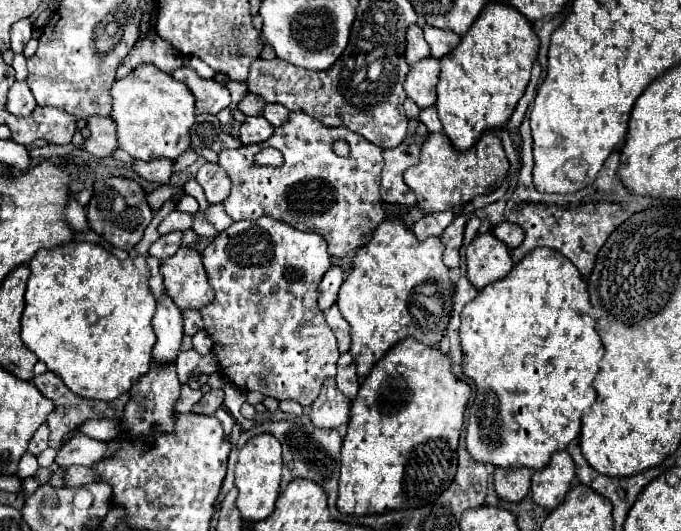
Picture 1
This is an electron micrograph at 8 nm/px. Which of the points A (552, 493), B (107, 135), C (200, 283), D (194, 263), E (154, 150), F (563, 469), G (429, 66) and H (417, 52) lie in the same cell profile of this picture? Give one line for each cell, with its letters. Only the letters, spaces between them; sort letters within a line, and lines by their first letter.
A F
B
C D
E
G
H

